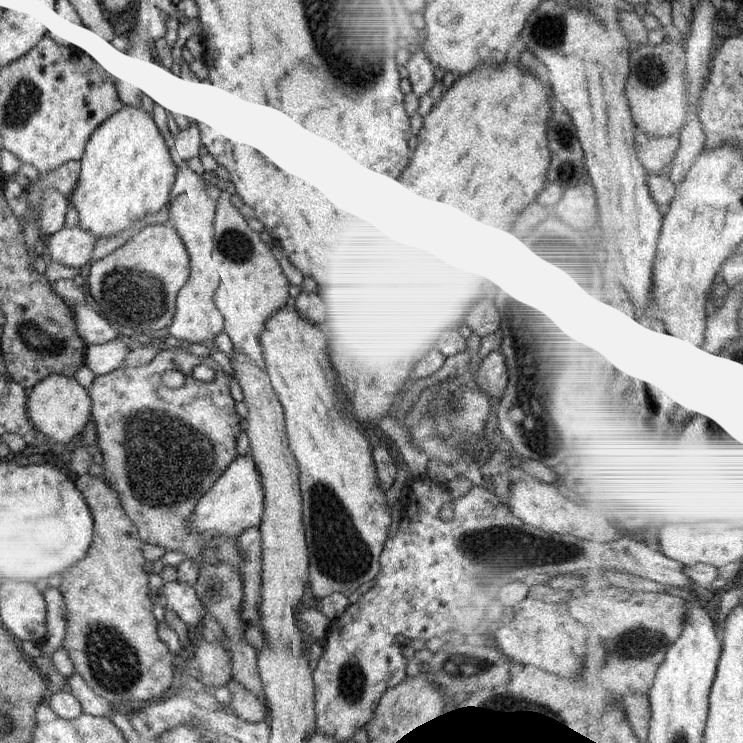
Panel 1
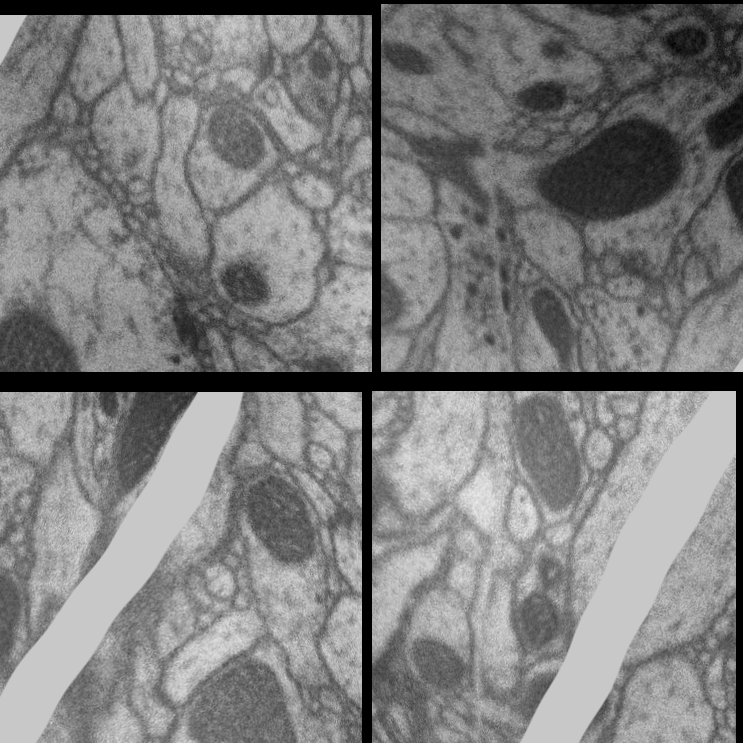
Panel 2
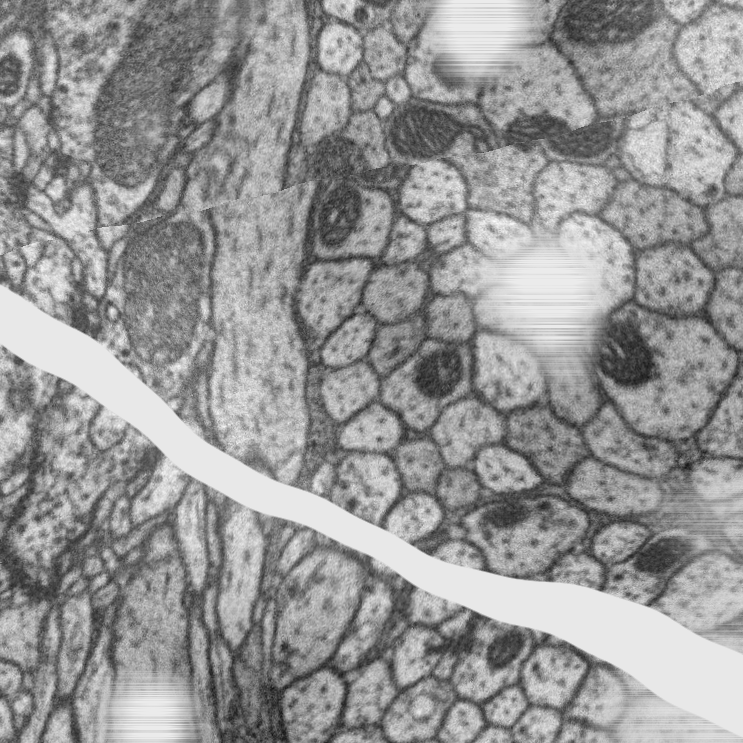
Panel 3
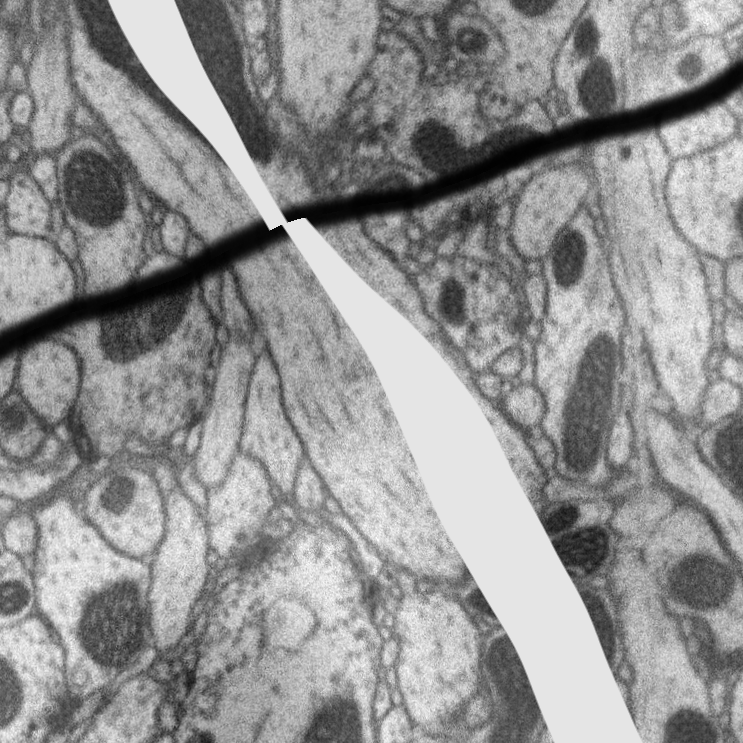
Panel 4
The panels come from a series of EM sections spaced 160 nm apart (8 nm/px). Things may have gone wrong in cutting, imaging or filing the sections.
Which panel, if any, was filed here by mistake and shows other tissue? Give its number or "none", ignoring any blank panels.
3

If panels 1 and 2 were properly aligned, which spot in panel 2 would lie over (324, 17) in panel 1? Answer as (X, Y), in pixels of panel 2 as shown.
(55, 359)

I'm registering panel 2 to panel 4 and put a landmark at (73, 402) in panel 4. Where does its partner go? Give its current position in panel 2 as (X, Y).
(272, 45)

